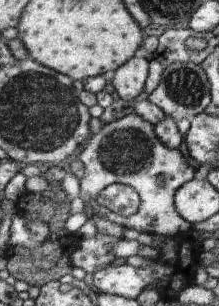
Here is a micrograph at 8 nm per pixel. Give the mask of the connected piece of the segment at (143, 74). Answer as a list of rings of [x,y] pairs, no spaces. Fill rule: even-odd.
[[[131,57],[109,76],[116,93],[126,101],[134,101],[145,91],[145,83],[149,76],[149,60]]]

